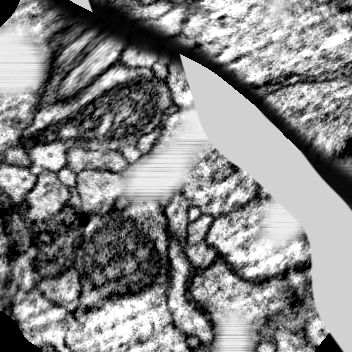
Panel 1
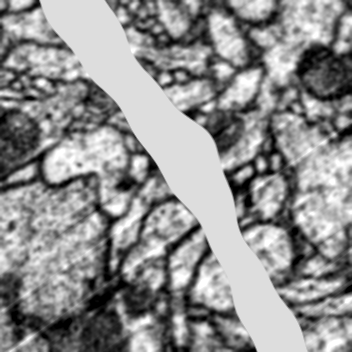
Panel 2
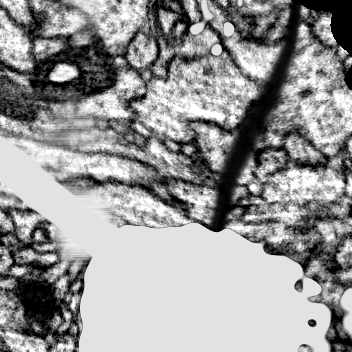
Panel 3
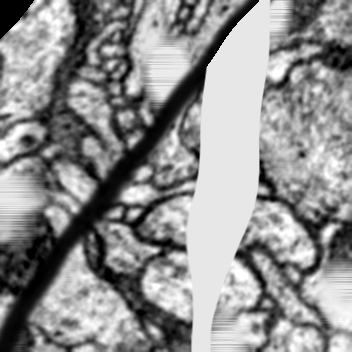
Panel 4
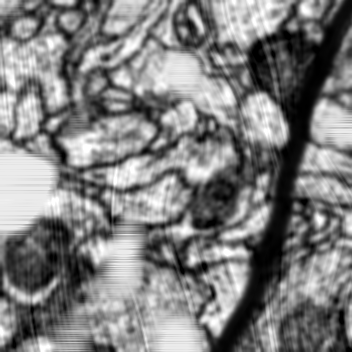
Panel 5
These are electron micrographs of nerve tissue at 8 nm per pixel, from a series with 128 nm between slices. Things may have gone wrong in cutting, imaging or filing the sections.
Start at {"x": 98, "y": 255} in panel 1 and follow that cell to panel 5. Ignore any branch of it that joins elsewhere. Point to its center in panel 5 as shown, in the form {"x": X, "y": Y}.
{"x": 162, "y": 74}

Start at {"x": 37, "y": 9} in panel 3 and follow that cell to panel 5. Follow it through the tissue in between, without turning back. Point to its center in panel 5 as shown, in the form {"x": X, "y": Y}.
{"x": 311, "y": 10}

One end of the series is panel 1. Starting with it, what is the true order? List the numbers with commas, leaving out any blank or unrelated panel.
1, 4, 2, 5, 3

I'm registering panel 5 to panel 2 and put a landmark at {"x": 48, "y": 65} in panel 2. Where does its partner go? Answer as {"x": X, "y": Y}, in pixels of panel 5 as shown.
{"x": 277, "y": 283}

